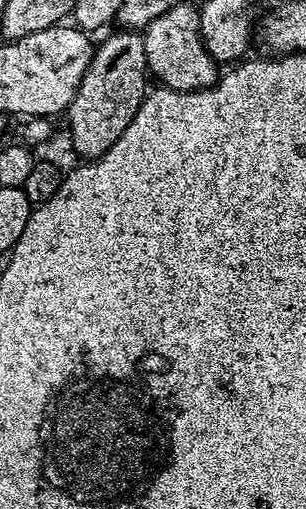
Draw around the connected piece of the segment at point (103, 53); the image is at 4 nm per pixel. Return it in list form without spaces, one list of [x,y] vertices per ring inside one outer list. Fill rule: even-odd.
[[[115,31],[112,37],[107,37],[103,42],[94,46],[91,54],[91,62],[81,79],[81,87],[77,87],[77,95],[73,95],[71,105],[65,110],[65,118],[71,124],[71,145],[80,153],[80,158],[94,159],[105,155],[117,139],[133,123],[133,115],[141,107],[144,97],[149,92],[149,70],[147,67],[147,56],[143,46],[143,38],[135,31]]]

